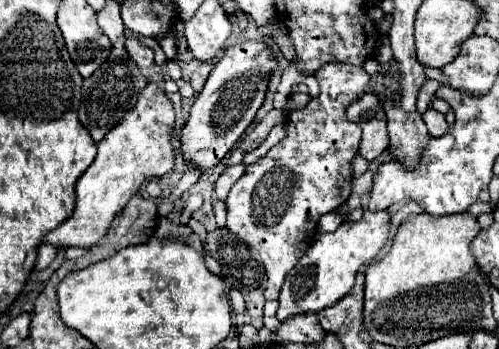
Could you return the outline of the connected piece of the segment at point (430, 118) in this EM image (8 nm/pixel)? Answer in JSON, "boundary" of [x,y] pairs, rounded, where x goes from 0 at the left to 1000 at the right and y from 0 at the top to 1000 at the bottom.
{"boundary":[[[866,304],[846,327],[850,332],[850,355],[858,361],[862,390],[890,390],[898,372],[898,350],[890,344],[890,327],[874,321]]]}

